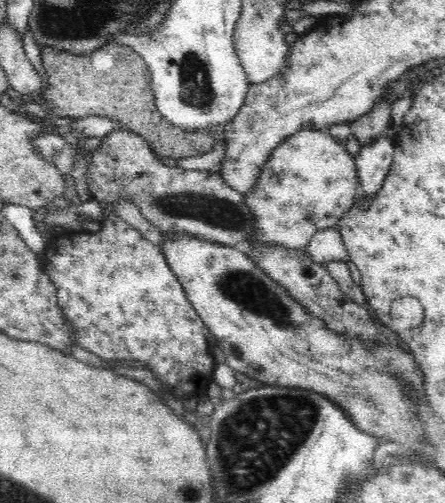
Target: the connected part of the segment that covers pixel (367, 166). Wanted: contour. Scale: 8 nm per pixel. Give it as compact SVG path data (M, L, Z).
M388 134L366 143L355 156L354 163L358 169L358 192L354 202L369 199L382 188L384 179L390 170L396 139L393 140Z

